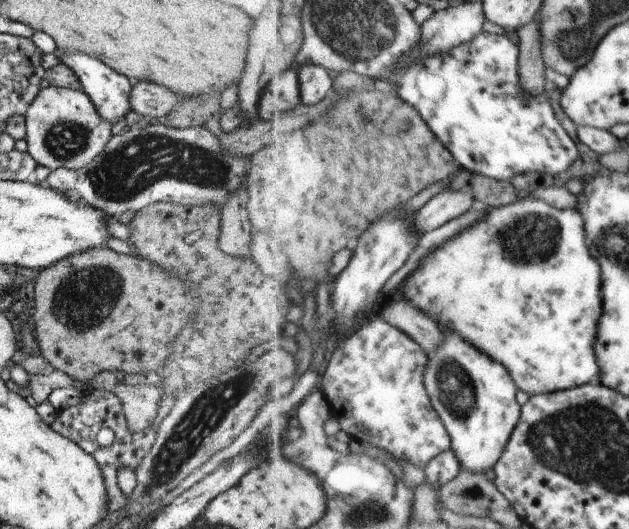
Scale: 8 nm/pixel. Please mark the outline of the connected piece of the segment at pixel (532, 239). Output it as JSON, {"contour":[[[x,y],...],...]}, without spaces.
{"contour":[[[534,193],[527,196],[522,195],[521,199],[510,205],[489,209],[484,219],[469,228],[461,231],[449,239],[443,246],[430,252],[413,272],[405,279],[407,282],[407,300],[417,304],[421,310],[425,310],[430,317],[440,321],[443,325],[451,326],[461,336],[475,344],[475,348],[483,348],[483,352],[493,360],[503,364],[514,378],[518,385],[518,390],[525,391],[530,396],[542,395],[552,392],[564,391],[583,386],[589,382],[599,381],[599,372],[602,368],[598,363],[596,354],[597,328],[599,328],[599,318],[603,314],[603,298],[601,298],[601,266],[599,262],[591,256],[587,248],[587,238],[585,230],[585,220],[579,209],[558,209],[551,206],[543,199],[537,198]]]}

